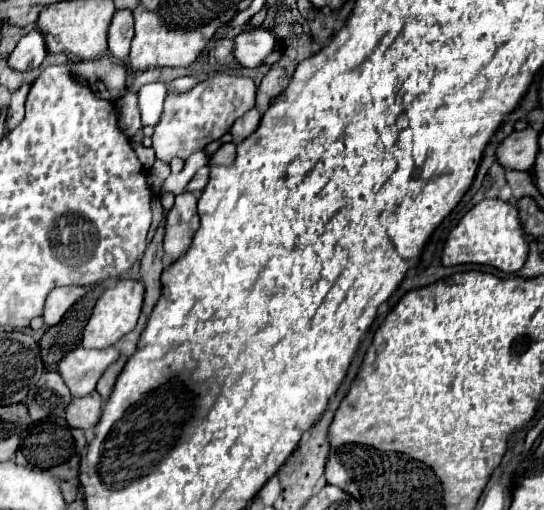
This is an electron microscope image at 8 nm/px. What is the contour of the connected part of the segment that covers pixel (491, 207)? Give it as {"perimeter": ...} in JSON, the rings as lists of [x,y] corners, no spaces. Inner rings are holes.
{"perimeter":[[[490,198],[476,204],[448,234],[444,250],[442,250],[442,264],[456,266],[456,264],[482,264],[498,268],[506,274],[518,272],[528,256],[528,242],[524,230],[518,220],[518,210],[514,204]]]}

